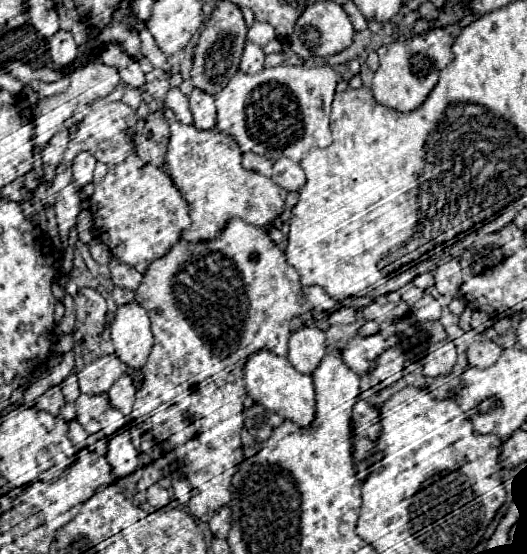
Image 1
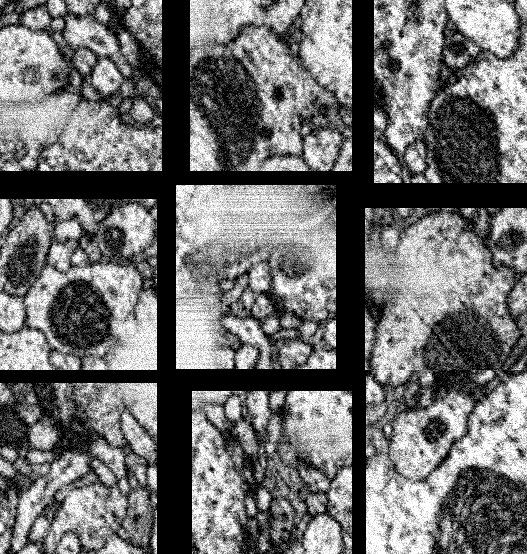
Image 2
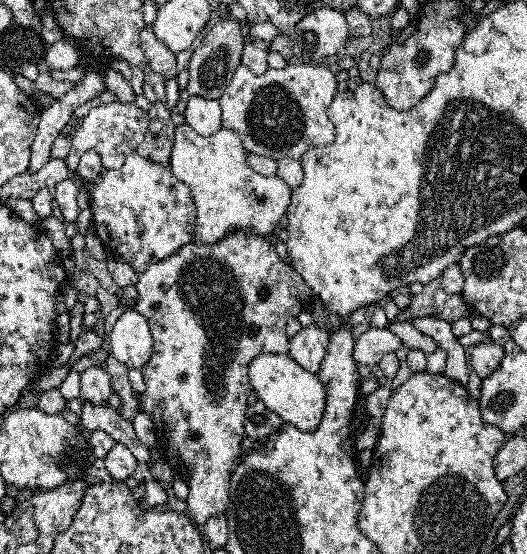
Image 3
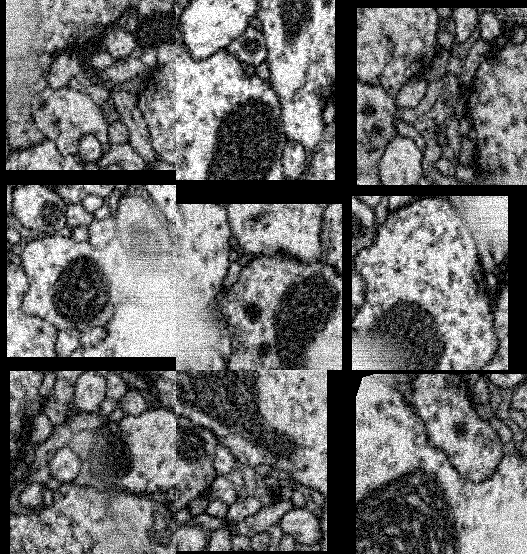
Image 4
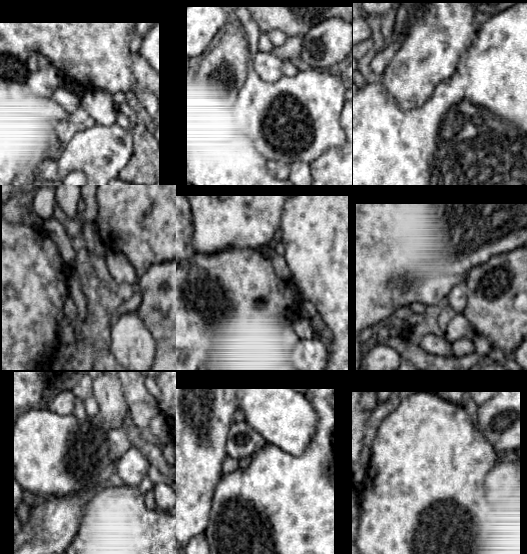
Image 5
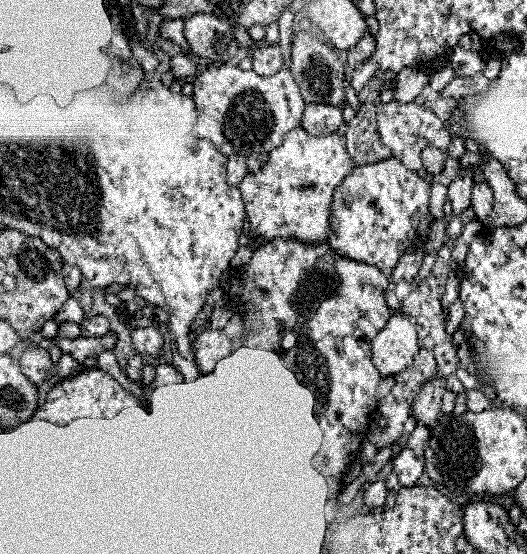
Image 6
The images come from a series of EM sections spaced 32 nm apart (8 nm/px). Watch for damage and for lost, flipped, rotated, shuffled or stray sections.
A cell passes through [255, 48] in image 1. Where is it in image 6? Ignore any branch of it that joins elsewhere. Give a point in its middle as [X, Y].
[266, 62]

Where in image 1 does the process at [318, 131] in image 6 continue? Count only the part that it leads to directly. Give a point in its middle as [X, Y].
[204, 109]

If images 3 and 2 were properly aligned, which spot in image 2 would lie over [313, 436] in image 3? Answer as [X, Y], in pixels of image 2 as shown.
[511, 65]

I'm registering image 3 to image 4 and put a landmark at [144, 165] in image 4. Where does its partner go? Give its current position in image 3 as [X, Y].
[36, 180]

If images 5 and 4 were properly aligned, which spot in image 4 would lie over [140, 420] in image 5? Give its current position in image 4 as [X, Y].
[57, 419]

